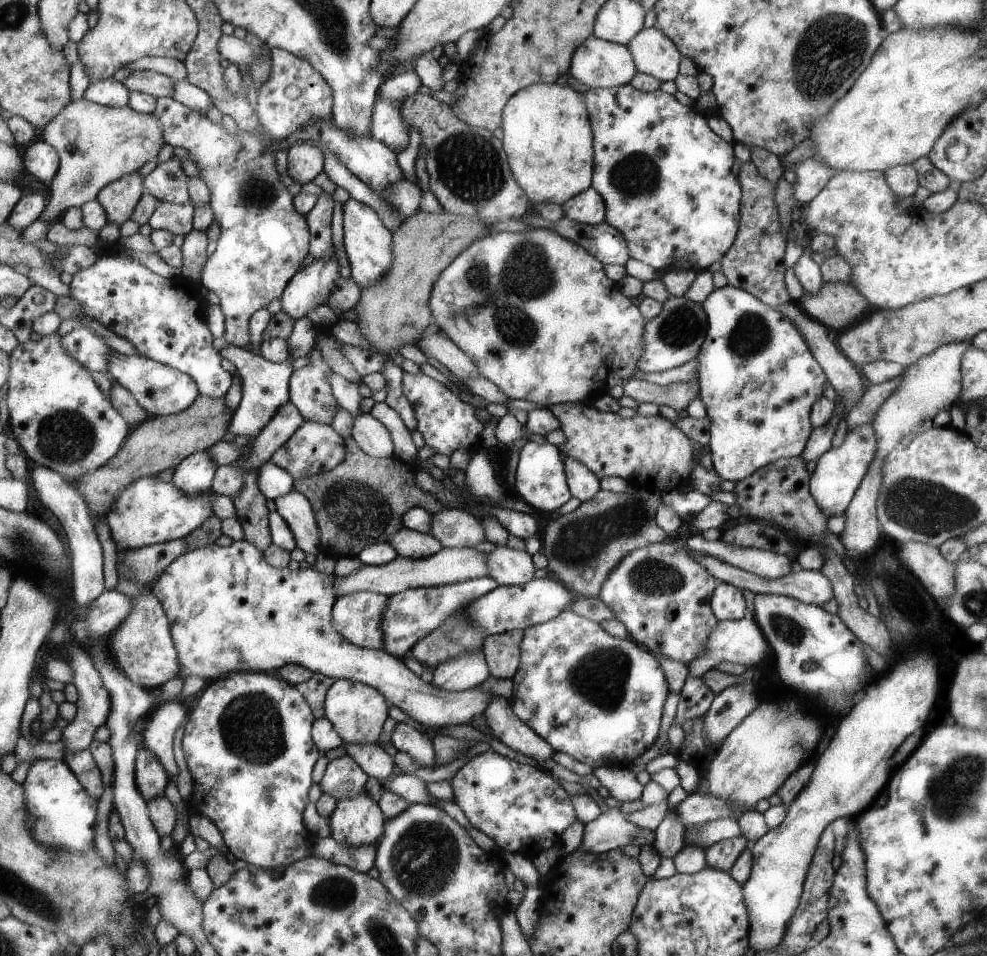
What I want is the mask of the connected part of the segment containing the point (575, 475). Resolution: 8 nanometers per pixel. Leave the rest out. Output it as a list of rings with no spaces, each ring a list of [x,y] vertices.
[[[560,454],[565,470],[566,484],[571,497],[587,502],[600,491],[599,481],[577,460]]]

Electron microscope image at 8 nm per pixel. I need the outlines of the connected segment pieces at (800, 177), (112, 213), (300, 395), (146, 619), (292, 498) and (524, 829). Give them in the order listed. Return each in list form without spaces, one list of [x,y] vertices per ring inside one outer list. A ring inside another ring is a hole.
[[[813,157],[792,166],[787,164],[785,169],[795,173],[792,197],[799,204],[809,203],[835,174],[829,166],[823,166],[823,162],[817,162]]]
[[[131,172],[101,190],[97,200],[105,206],[109,223],[121,229],[123,224],[132,220],[145,194],[151,194],[149,190],[145,190],[145,176],[141,178],[137,172]]]
[[[317,346],[308,356],[309,365],[295,370],[291,376],[290,401],[303,412],[307,421],[331,425],[339,402],[329,380],[336,373]]]
[[[152,585],[146,592],[132,598],[133,610],[110,638],[111,653],[137,686],[147,691],[163,688],[175,676],[181,677],[181,658],[171,634],[171,624],[163,604],[154,594]]]
[[[294,489],[275,500],[277,511],[291,524],[298,548],[306,554],[318,556],[321,548],[321,532],[311,500]]]
[[[489,750],[475,756],[451,778],[452,802],[474,827],[493,840],[505,855],[533,861],[543,850],[561,843],[563,830],[579,822],[569,794],[551,774],[518,764]]]

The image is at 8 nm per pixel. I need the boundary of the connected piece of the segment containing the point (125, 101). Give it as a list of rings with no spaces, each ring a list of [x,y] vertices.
[[[113,79],[93,82],[83,99],[107,107],[125,107],[129,105],[130,95],[129,88],[123,84],[123,81]]]

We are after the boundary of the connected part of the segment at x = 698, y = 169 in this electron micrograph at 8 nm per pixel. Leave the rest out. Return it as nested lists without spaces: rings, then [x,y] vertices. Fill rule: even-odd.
[[[621,84],[605,89],[588,88],[583,94],[585,110],[588,112],[589,126],[592,128],[592,185],[596,192],[599,192],[604,199],[605,222],[613,226],[623,236],[628,250],[628,256],[635,258],[638,262],[647,264],[654,271],[665,274],[671,270],[693,270],[695,272],[708,269],[709,265],[718,262],[723,254],[728,253],[729,246],[736,239],[737,224],[740,222],[740,184],[737,178],[731,174],[733,164],[733,150],[731,144],[721,140],[711,132],[705,118],[695,112],[695,107],[681,106],[671,94],[656,89],[650,92],[635,90],[631,84]]]

